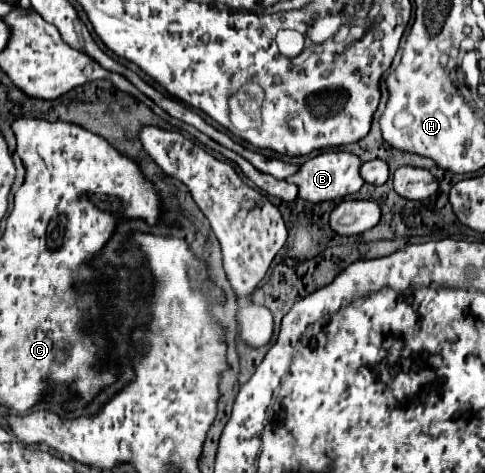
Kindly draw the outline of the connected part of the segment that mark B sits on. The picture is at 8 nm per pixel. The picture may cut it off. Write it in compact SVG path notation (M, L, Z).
M322 152L308 162L300 166L296 174L292 174L288 180L294 182L300 188L300 198L308 202L326 202L334 198L344 198L348 194L354 194L362 188L364 180L360 176L360 158L350 152Z

